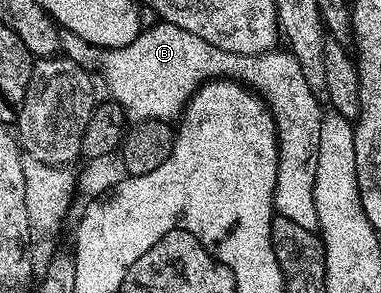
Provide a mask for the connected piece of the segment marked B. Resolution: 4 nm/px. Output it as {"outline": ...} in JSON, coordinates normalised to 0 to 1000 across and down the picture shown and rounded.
{"outline":[[[417,72],[412,85],[386,85],[346,150],[291,171],[244,157],[197,116],[165,113],[157,171],[171,195],[213,225],[268,222],[268,266],[289,304],[286,331],[315,355],[344,420],[386,410],[446,416],[486,379],[491,348],[533,280],[601,266],[654,294],[698,345],[730,430],[732,502],[769,519],[785,491],[822,491],[840,451],[850,362],[819,300],[808,300],[787,218],[759,167],[722,164],[698,184],[612,184],[567,164],[567,150],[546,150],[546,137],[525,137],[525,123],[483,96],[462,96],[462,82],[449,75]]]}

